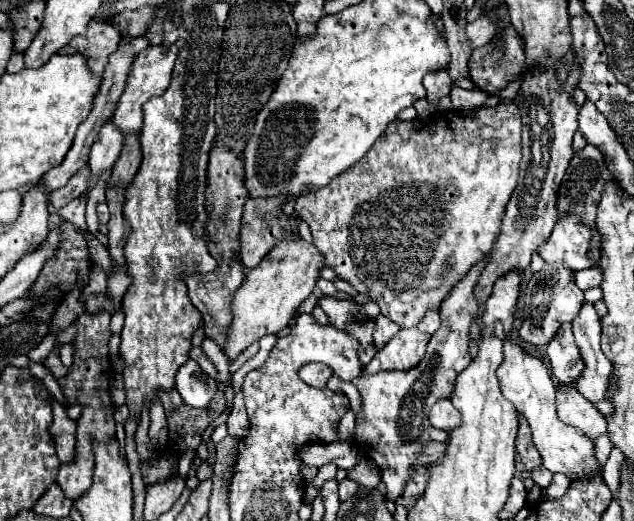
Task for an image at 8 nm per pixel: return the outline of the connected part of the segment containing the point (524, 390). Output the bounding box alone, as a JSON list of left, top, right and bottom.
[493,322,599,480]

